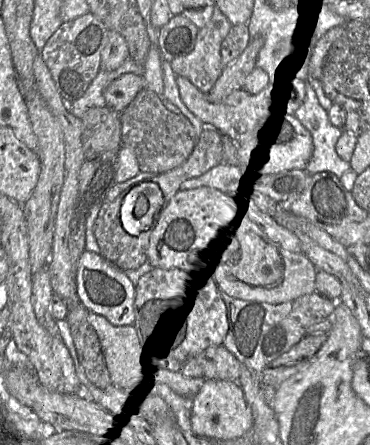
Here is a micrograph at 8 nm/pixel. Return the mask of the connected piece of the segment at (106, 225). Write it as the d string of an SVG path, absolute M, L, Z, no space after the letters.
M127 190L122 191L112 202L106 202L106 197L104 198L104 203L100 208L93 226L94 235L100 248L100 254L123 271L137 269L144 263L149 262L147 250L151 233L155 227L152 225L138 235L132 235L125 231L121 223L120 207Z

